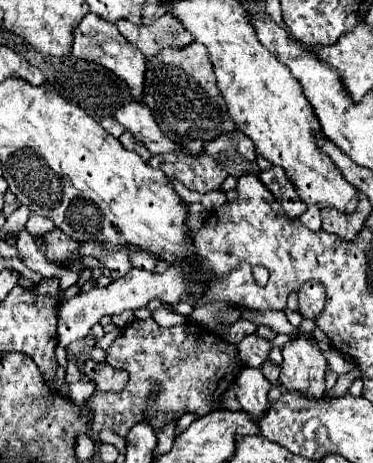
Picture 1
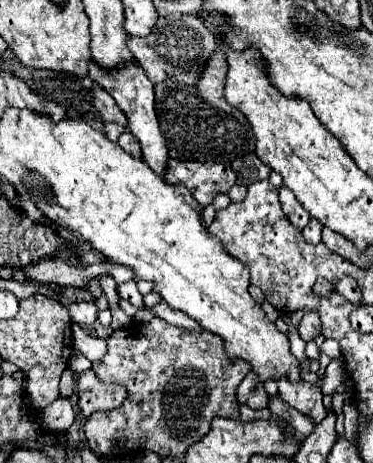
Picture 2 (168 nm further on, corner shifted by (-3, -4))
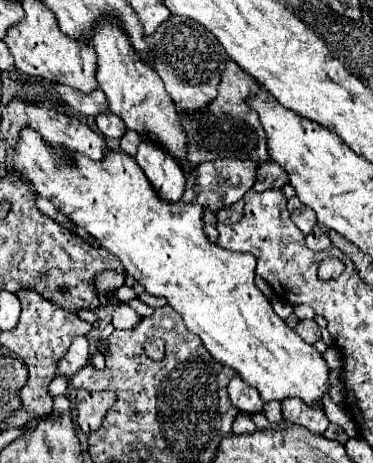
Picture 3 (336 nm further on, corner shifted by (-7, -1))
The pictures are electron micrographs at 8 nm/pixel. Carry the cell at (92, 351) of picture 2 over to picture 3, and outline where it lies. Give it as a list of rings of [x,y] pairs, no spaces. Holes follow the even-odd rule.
[[[78,336],[72,340],[64,358],[60,358],[60,366],[56,366],[56,376],[70,378],[86,364],[88,364],[88,340],[84,336]]]

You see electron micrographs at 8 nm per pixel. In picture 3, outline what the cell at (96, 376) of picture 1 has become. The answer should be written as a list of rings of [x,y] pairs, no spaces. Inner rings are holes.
[[[78,390],[76,394],[76,422],[84,434],[90,434],[100,428],[106,410],[114,404],[110,392],[88,392]]]

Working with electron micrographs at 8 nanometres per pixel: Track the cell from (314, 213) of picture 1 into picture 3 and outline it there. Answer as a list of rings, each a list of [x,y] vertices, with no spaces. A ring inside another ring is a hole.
[[[314,226],[314,230],[306,236],[306,246],[314,252],[320,252],[320,250],[328,250],[332,246],[332,242],[326,234],[322,234],[322,230],[318,226]]]

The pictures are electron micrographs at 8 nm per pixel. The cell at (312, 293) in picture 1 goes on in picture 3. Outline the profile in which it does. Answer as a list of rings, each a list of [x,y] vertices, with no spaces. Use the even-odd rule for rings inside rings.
[[[300,320],[294,330],[296,330],[296,332],[300,334],[300,338],[302,338],[304,342],[308,342],[308,344],[314,344],[316,340],[320,340],[320,328],[318,328],[318,324],[316,324],[314,320]]]

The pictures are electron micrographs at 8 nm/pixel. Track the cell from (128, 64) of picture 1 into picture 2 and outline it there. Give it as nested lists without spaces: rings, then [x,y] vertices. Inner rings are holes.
[[[90,59],[88,65],[90,65],[88,67],[90,77],[98,85],[102,85],[104,89],[108,89],[108,93],[116,99],[118,107],[126,113],[126,117],[128,117],[128,129],[140,141],[144,161],[154,169],[154,173],[164,175],[164,167],[166,167],[166,161],[168,161],[168,149],[166,149],[166,141],[164,141],[164,137],[160,133],[158,119],[156,119],[156,113],[154,113],[154,85],[148,79],[148,75],[144,73],[144,69],[138,63],[134,63],[134,61],[124,61],[122,65],[112,67],[112,69],[104,69],[96,61],[92,61],[92,59]]]

